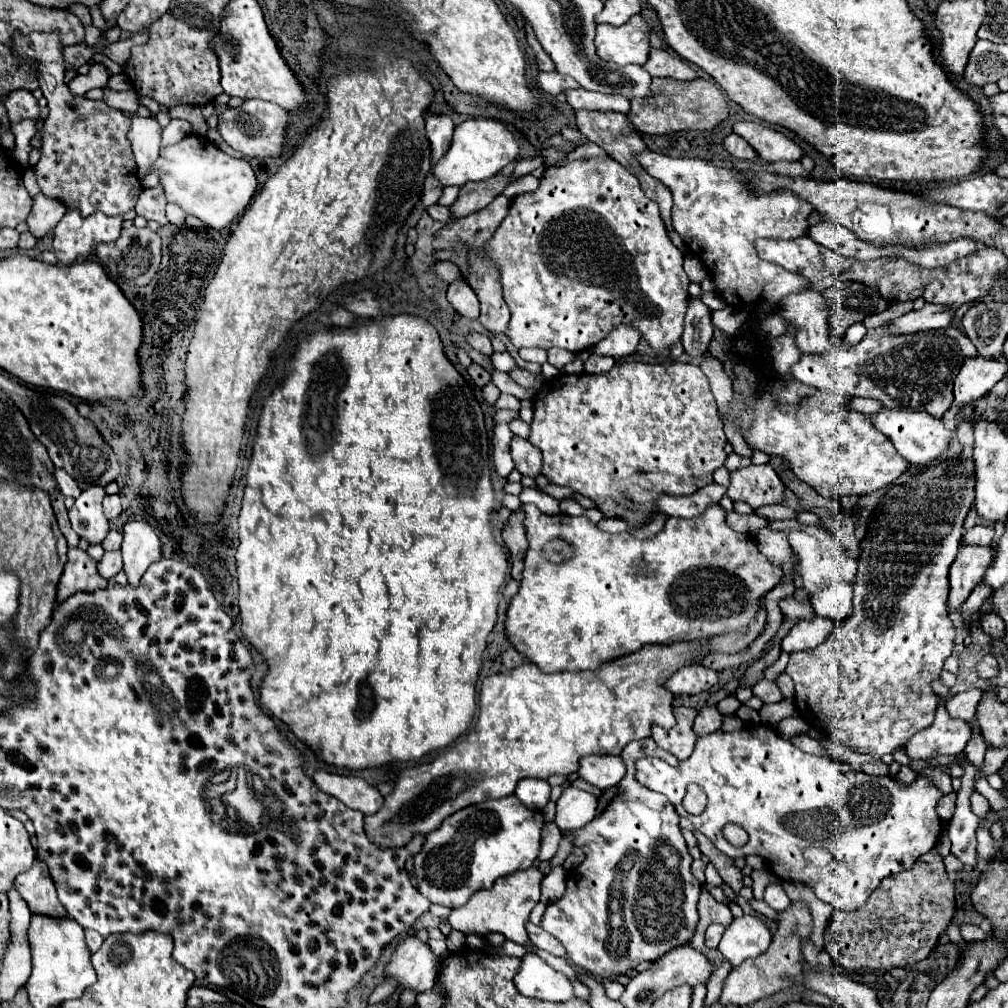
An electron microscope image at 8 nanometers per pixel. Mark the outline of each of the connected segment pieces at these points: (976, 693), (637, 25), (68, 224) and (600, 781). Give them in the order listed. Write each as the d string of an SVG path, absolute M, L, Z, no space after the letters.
M970 689L970 691L958 693L946 701L946 711L954 719L962 719L962 721L970 723L974 719L980 697L982 697L982 689Z
M634 15L622 27L598 25L596 49L604 61L616 65L644 65L650 53L650 27L642 15Z
M70 209L53 230L53 249L60 263L70 265L78 255L88 255L96 243L116 241L122 231L122 215L108 217L94 213L82 217L78 209Z
M588 755L580 759L578 777L592 783L594 787L608 789L618 785L626 775L622 757L614 755Z

